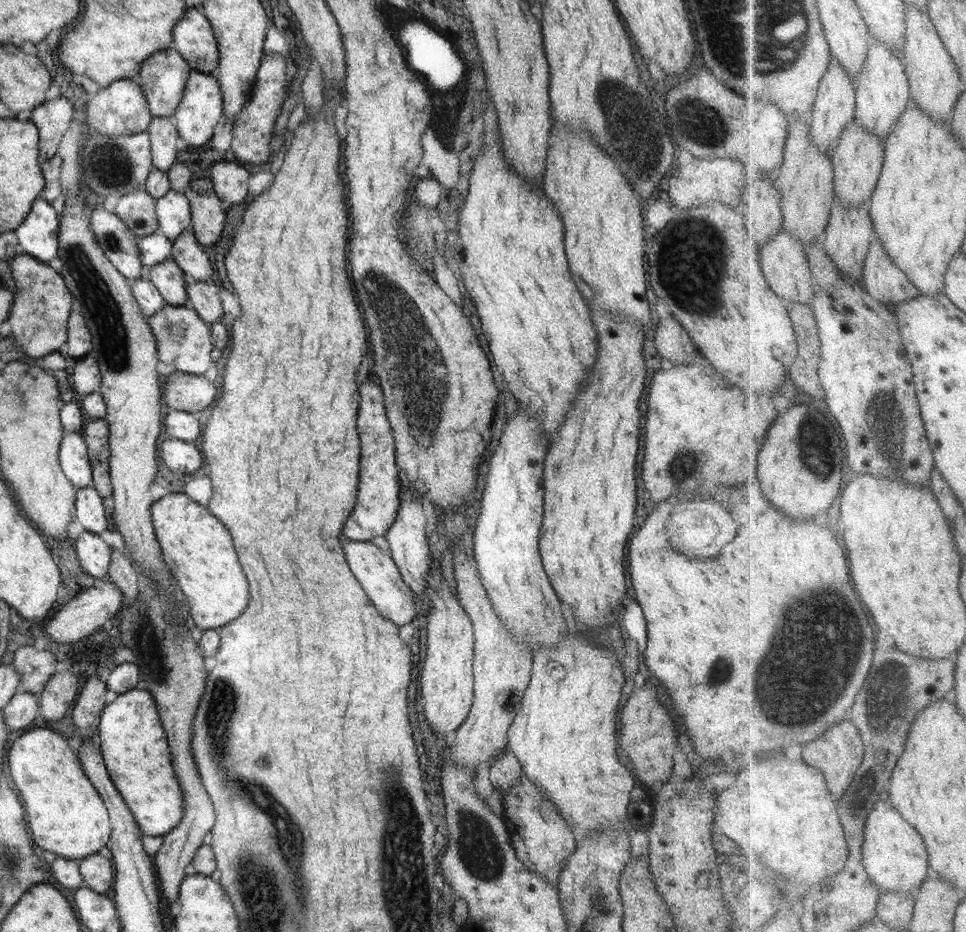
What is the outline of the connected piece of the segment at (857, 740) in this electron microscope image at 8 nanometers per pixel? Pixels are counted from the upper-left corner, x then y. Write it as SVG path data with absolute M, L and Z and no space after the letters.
M848 718L839 725L833 726L824 738L821 737L814 742L808 742L804 748L804 754L806 754L806 760L811 766L824 772L830 790L836 794L836 798L840 798L839 803L842 798L846 797L846 793L854 784L854 779L857 778L858 772L866 760L867 744L858 725Z

